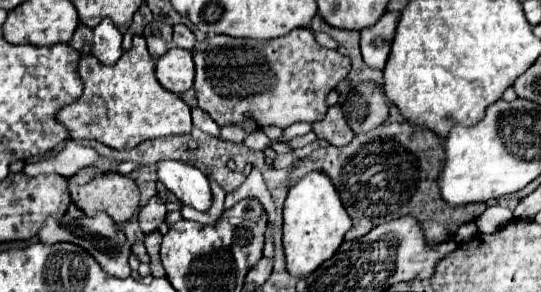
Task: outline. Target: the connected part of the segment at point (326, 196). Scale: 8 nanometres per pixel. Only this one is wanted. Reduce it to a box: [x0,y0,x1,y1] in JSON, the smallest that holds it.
[283,174,351,276]

